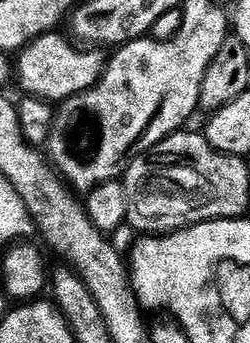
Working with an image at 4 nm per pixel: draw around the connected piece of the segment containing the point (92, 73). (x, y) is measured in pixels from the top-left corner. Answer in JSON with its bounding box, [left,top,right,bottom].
[16,36,104,103]

